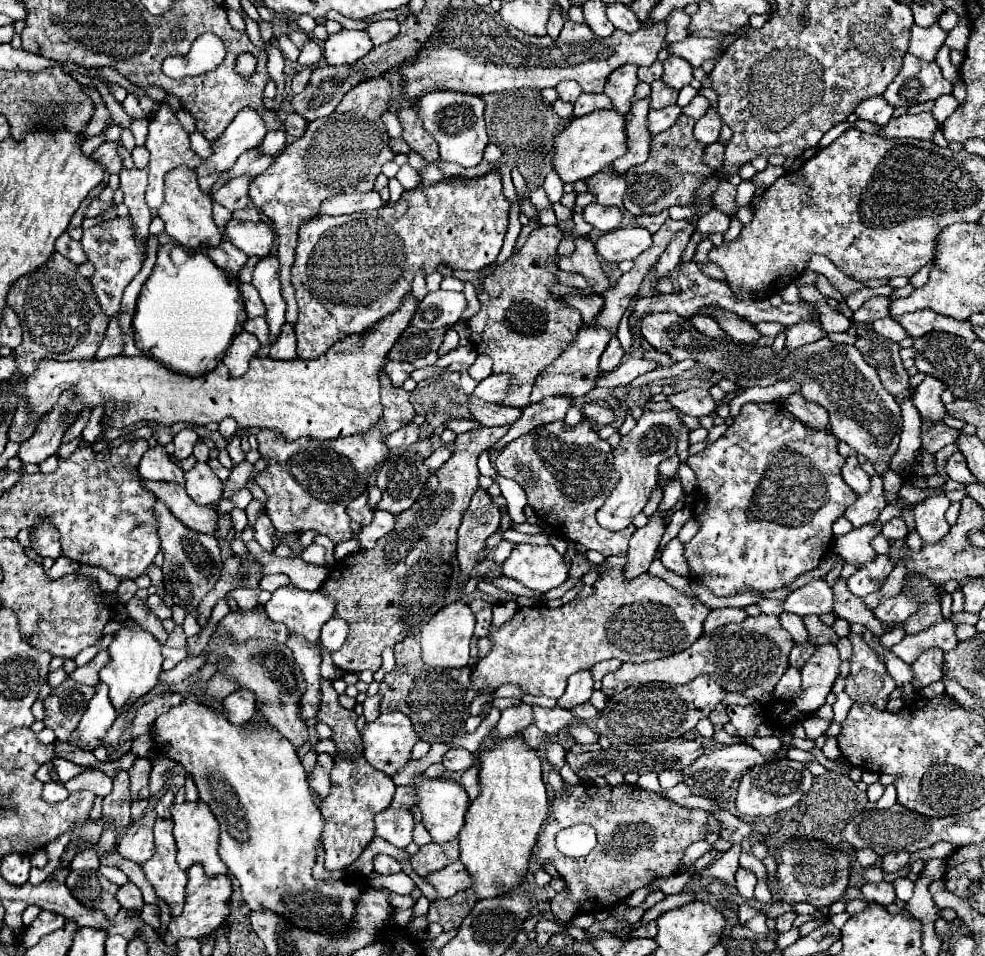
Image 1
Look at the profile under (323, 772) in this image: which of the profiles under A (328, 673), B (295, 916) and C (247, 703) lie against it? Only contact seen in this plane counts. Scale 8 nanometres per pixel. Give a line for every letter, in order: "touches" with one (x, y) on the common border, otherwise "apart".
A: apart
B: touches (308, 784)
C: apart

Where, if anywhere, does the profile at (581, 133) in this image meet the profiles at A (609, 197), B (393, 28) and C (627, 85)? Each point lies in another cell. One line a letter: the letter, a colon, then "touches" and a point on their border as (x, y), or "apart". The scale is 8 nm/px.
A: touches (597, 172)
B: apart
C: touches (618, 111)

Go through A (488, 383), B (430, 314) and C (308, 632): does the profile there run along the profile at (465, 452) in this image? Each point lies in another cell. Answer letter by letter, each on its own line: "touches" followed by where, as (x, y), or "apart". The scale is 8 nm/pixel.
A: apart
B: apart
C: touches (329, 597)

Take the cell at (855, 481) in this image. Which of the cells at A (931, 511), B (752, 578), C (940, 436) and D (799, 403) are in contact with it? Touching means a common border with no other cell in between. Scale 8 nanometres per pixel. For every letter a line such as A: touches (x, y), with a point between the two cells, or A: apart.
A: apart
B: touches (845, 481)
C: apart
D: apart

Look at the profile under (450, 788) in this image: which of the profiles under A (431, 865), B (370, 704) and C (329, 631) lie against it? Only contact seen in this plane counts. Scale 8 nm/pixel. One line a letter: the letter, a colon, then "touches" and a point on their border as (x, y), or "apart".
A: touches (444, 842)
B: apart
C: apart

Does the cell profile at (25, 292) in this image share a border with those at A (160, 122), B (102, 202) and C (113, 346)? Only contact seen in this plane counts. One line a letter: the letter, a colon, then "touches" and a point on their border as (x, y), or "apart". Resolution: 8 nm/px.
A: apart
B: apart
C: touches (103, 338)

